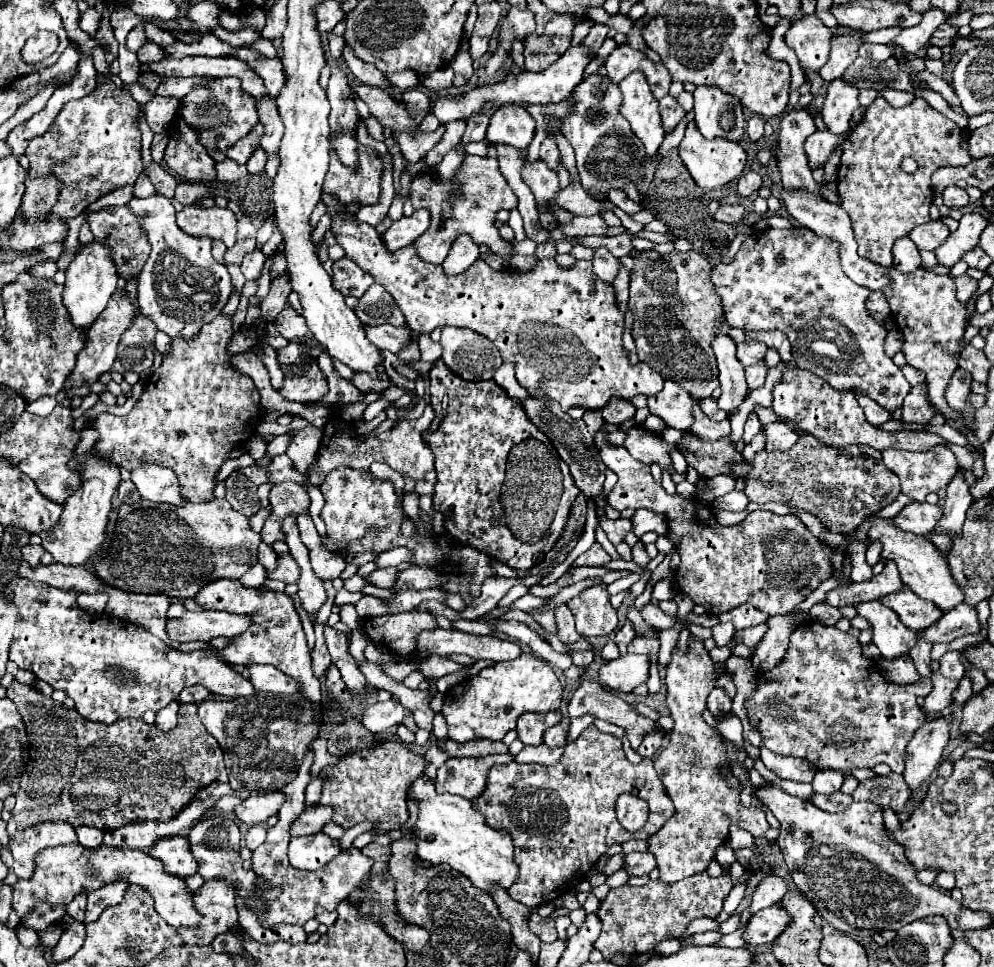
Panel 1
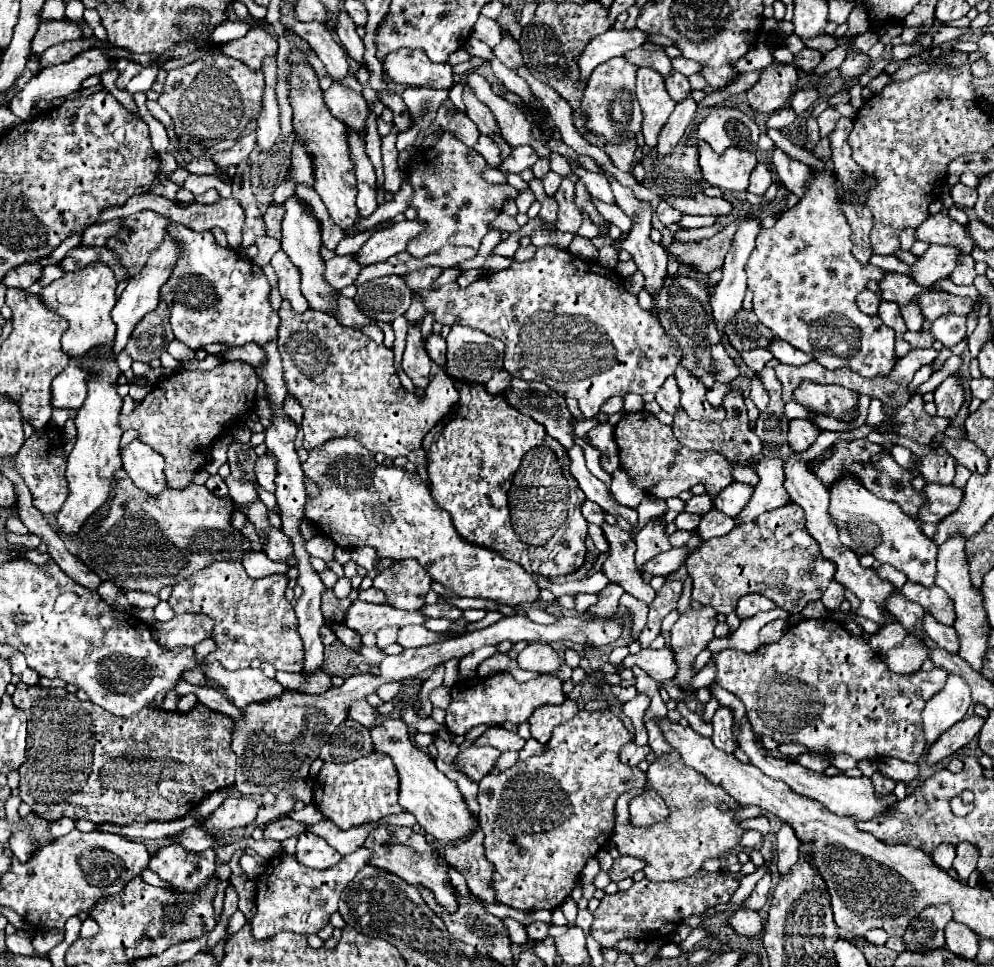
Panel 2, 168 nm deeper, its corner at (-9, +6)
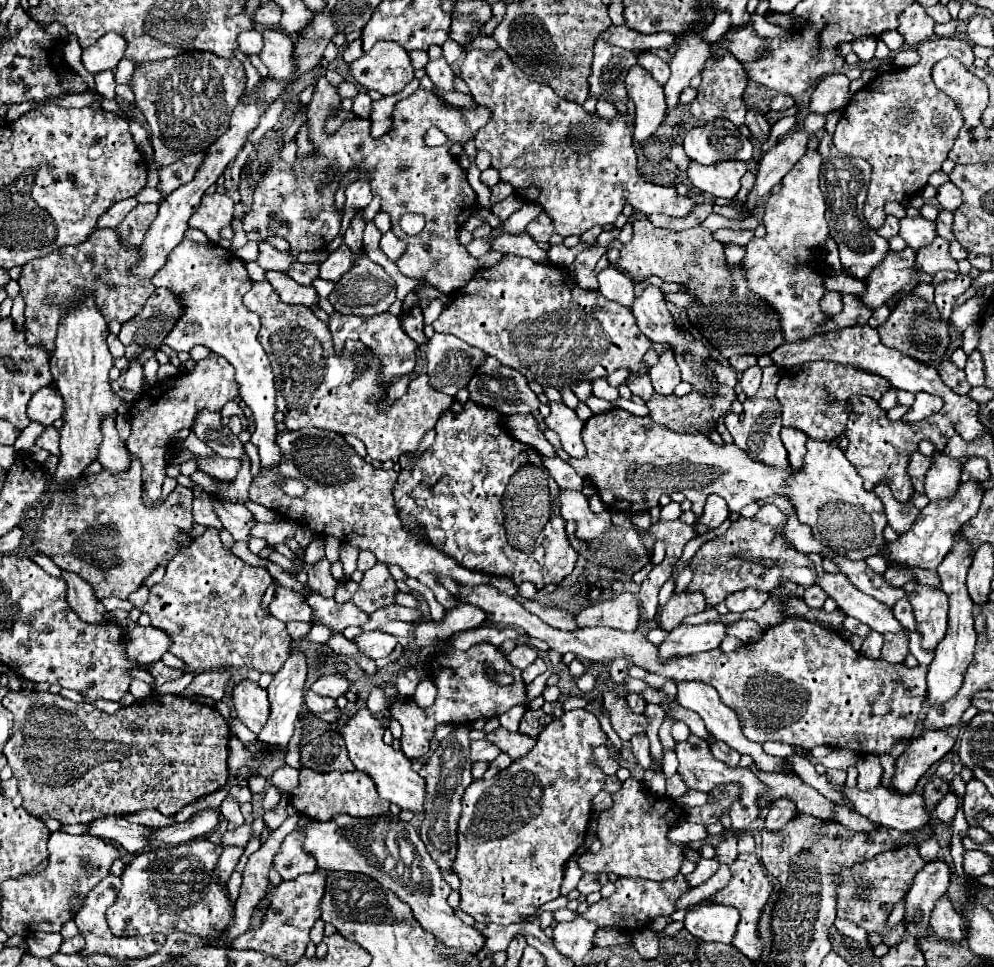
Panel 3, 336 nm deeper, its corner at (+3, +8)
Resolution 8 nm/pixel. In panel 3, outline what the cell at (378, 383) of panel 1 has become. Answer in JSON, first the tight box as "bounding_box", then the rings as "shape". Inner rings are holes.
{"bounding_box":[243,281,453,461],"shape":[[[269,281],[253,283],[249,293],[243,297],[243,303],[245,303],[245,307],[249,307],[249,311],[255,311],[261,317],[263,327],[259,331],[259,341],[261,341],[263,349],[267,351],[273,373],[275,373],[277,409],[285,413],[285,425],[291,431],[297,431],[303,427],[317,427],[317,429],[331,429],[339,435],[355,435],[357,439],[361,439],[365,443],[371,459],[387,461],[387,459],[399,457],[401,453],[415,453],[419,443],[427,435],[427,431],[431,431],[435,427],[439,415],[453,403],[453,399],[449,395],[435,391],[429,385],[429,377],[425,373],[421,373],[412,380],[412,387],[407,395],[403,395],[401,399],[387,405],[387,411],[379,411],[379,405],[387,401],[387,393],[383,387],[381,359],[369,347],[363,347],[363,343],[349,339],[345,343],[345,355],[337,355],[333,349],[333,339],[331,339],[331,331],[329,331],[327,323],[319,321],[309,307],[285,305],[279,299],[279,295],[275,295],[275,289],[271,287]],[[353,355],[365,357],[367,367],[359,369]]]}

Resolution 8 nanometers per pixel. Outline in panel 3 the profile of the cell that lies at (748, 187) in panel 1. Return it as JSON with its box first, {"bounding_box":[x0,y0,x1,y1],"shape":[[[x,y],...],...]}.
{"bounding_box":[737,171,755,201],"shape":[[[747,171],[745,175],[743,175],[743,179],[741,179],[741,189],[739,189],[739,193],[737,193],[737,201],[745,201],[745,197],[747,197],[747,193],[751,191],[751,187],[753,187],[753,183],[755,183],[755,175],[751,173],[751,171]]]}

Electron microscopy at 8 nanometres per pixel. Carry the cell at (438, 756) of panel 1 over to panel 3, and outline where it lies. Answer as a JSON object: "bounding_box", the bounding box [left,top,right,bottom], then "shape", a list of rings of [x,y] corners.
{"bounding_box":[414,679,437,708],"shape":[[[431,679],[421,681],[415,691],[414,699],[422,708],[431,706],[435,700],[437,689]]]}

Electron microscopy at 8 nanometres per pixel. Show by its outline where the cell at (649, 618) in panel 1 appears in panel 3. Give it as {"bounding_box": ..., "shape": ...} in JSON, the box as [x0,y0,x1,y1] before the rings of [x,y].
{"bounding_box":[561,491,613,543],"shape":[[[561,491],[561,515],[565,521],[573,521],[577,525],[577,539],[583,539],[587,543],[597,539],[613,525],[609,511],[595,515],[589,509],[587,497],[575,491]]]}

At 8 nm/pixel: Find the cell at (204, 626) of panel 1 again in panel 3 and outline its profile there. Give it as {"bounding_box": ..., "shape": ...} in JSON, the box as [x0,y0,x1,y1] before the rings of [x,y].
{"bounding_box":[127,625,171,663],"shape":[[[135,625],[127,633],[127,655],[137,663],[157,663],[171,647],[171,637],[153,625]]]}

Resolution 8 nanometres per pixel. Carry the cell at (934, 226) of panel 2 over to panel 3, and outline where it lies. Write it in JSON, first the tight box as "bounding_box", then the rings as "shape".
{"bounding_box":[899,217,937,249],"shape":[[[905,217],[905,219],[901,219],[899,225],[901,225],[899,235],[913,249],[927,247],[937,237],[937,225],[935,225],[935,221],[929,221],[925,217]]]}

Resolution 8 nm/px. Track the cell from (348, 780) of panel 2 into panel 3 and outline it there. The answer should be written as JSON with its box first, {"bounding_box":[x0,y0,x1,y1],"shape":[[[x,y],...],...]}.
{"bounding_box":[289,769,389,821],"shape":[[[301,769],[299,787],[289,797],[291,805],[315,821],[331,821],[333,817],[345,813],[351,817],[381,817],[389,813],[389,803],[379,797],[373,779],[365,771],[331,771],[315,773],[313,769]]]}

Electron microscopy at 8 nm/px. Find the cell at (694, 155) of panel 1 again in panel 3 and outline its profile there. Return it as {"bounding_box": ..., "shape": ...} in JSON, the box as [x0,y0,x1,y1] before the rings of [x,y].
{"bounding_box":[687,161,747,199],"shape":[[[691,161],[687,167],[689,181],[713,197],[733,199],[739,191],[739,179],[745,175],[747,163],[743,161],[719,161],[713,165],[701,165]]]}

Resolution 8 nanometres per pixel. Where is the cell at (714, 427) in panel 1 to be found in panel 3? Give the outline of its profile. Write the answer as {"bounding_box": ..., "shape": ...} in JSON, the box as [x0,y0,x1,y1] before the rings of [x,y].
{"bounding_box":[649,351,681,395],"shape":[[[667,351],[659,357],[659,363],[655,367],[651,367],[649,377],[651,377],[651,383],[653,383],[657,393],[673,395],[675,385],[681,383],[681,373],[679,373],[679,367],[675,363],[673,351]]]}

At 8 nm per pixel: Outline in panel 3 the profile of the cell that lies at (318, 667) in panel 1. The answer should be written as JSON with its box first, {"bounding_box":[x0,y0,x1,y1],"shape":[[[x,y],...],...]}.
{"bounding_box":[287,621,311,641],"shape":[[[291,621],[291,623],[287,623],[287,631],[293,635],[293,639],[297,639],[297,641],[303,641],[305,639],[305,635],[311,631],[311,623],[305,623],[305,621]]]}

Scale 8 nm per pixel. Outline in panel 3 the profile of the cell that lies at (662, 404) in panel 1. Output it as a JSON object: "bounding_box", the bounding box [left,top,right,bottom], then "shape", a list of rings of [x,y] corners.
{"bounding_box":[627,375,655,403],"shape":[[[639,375],[639,377],[635,377],[635,379],[631,379],[631,377],[629,377],[627,387],[631,389],[631,393],[633,393],[633,395],[639,395],[645,403],[647,403],[647,401],[653,397],[653,393],[655,393],[655,389],[653,389],[653,385],[651,385],[649,375]]]}

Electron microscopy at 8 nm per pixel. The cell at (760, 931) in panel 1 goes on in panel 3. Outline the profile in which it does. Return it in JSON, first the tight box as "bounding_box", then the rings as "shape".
{"bounding_box":[685,905,739,943],"shape":[[[697,905],[685,917],[685,929],[701,941],[731,943],[739,925],[739,911],[727,905]]]}

